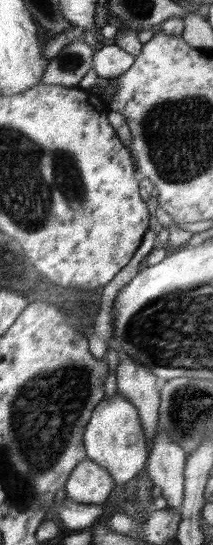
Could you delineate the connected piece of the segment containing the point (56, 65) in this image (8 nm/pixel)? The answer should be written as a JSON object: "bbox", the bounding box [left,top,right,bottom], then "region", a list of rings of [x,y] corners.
{"bbox":[40,39,93,87],"region":[[[71,39],[59,55],[49,59],[40,84],[79,87],[81,79],[92,68],[93,53],[84,39]]]}

